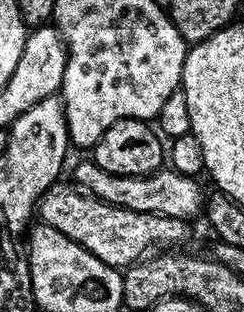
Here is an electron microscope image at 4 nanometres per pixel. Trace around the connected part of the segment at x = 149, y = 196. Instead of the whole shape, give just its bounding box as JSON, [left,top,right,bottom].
[71,157,207,221]

